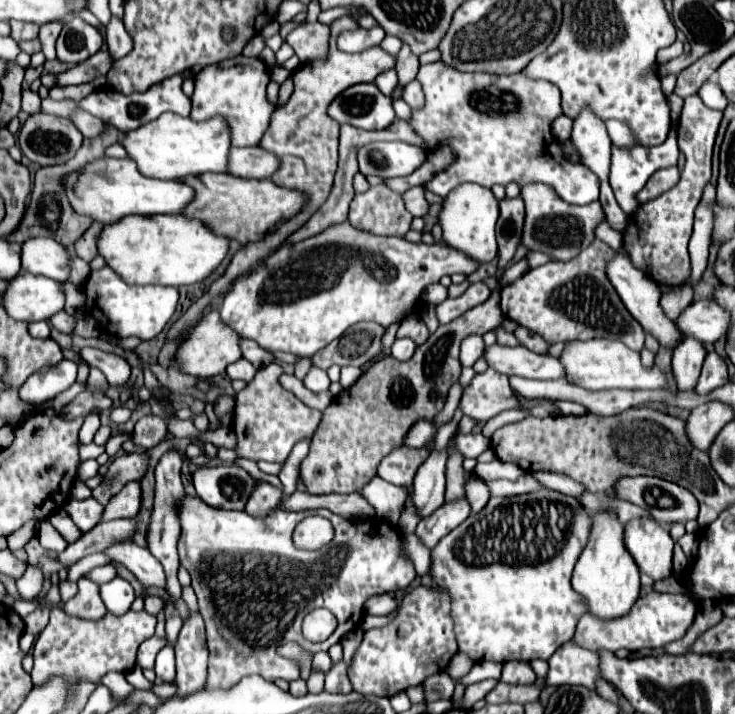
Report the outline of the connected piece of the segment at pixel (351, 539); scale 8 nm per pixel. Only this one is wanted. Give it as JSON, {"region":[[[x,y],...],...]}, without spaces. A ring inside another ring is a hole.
{"region":[[[183,494],[183,498],[177,502],[177,518],[181,524],[181,538],[179,538],[181,566],[191,574],[191,586],[197,594],[199,610],[201,616],[205,618],[207,632],[209,626],[215,624],[223,640],[229,644],[231,654],[235,656],[235,660],[223,660],[223,652],[215,652],[215,654],[209,652],[209,678],[207,678],[209,690],[231,688],[243,676],[251,676],[251,674],[261,674],[265,680],[277,680],[277,678],[283,678],[287,682],[297,680],[299,668],[293,662],[275,654],[275,648],[281,642],[295,640],[303,648],[309,648],[313,652],[329,648],[331,644],[339,642],[347,632],[359,628],[363,604],[367,602],[367,598],[375,594],[405,590],[415,580],[415,570],[411,562],[405,560],[401,550],[401,534],[397,536],[393,526],[389,526],[387,522],[379,524],[375,518],[363,522],[351,522],[329,510],[305,510],[305,512],[275,510],[265,520],[257,520],[247,512],[231,512],[231,510],[207,506],[201,498],[191,494]],[[315,514],[327,518],[333,524],[335,538],[317,552],[295,548],[291,544],[291,532],[303,518]],[[313,608],[331,610],[339,622],[337,630],[327,638],[327,642],[309,644],[307,640],[303,640],[301,622],[303,616]]]}

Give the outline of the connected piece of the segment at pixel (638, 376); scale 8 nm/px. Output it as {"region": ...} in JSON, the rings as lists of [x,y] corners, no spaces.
{"region":[[[571,340],[565,342],[563,354],[559,356],[565,368],[565,380],[573,382],[575,386],[587,390],[609,390],[609,388],[623,388],[623,390],[657,390],[661,388],[667,378],[657,368],[651,366],[649,370],[643,368],[639,352],[625,348],[621,342],[611,340]]]}

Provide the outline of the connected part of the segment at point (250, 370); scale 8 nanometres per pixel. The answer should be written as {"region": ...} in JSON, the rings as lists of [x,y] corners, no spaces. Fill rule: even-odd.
{"region":[[[237,360],[237,362],[233,362],[229,368],[227,368],[227,374],[229,374],[229,378],[231,380],[235,380],[235,378],[239,378],[239,380],[245,380],[245,382],[251,382],[253,380],[253,376],[255,376],[255,372],[257,372],[257,368],[249,362],[249,360]]]}

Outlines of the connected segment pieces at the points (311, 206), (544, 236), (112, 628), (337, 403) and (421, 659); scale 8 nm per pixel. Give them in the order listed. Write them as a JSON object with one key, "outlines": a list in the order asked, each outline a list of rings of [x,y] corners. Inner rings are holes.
{"outlines":[[[[343,17],[335,20],[331,24],[331,48],[329,48],[329,56],[325,62],[307,62],[301,64],[293,78],[295,78],[295,90],[291,94],[291,98],[287,100],[287,104],[275,108],[273,116],[271,116],[271,124],[265,132],[265,136],[259,140],[259,148],[273,152],[279,158],[279,168],[275,170],[275,174],[271,176],[273,184],[283,186],[283,188],[297,188],[301,194],[305,194],[307,202],[305,208],[301,208],[299,214],[295,214],[293,218],[289,218],[287,222],[283,222],[275,232],[269,232],[263,240],[257,242],[249,242],[245,244],[229,262],[225,274],[215,280],[211,284],[211,288],[169,328],[165,342],[177,342],[177,346],[189,336],[191,328],[201,320],[203,308],[221,300],[237,282],[237,278],[245,276],[255,264],[261,262],[261,258],[269,252],[273,252],[283,240],[287,240],[293,232],[297,232],[317,210],[319,206],[327,200],[331,186],[333,186],[333,176],[337,170],[337,142],[339,142],[339,124],[335,120],[329,120],[327,116],[327,106],[331,104],[331,100],[341,94],[345,88],[359,84],[359,82],[373,82],[381,72],[389,70],[395,66],[395,56],[383,52],[379,46],[365,50],[361,54],[347,54],[341,52],[337,48],[337,36],[344,30],[352,30],[359,27],[358,24],[349,17]]],[[[525,184],[521,188],[521,198],[525,202],[525,226],[521,234],[521,244],[527,250],[537,250],[551,260],[565,262],[575,258],[595,240],[595,228],[605,220],[601,204],[591,202],[587,206],[571,206],[559,198],[559,194],[549,184]]],[[[61,608],[51,612],[47,628],[39,634],[33,644],[33,660],[35,666],[31,670],[33,686],[43,686],[49,678],[59,676],[65,680],[95,680],[99,682],[107,672],[129,672],[137,660],[137,648],[143,640],[151,638],[155,632],[155,618],[139,612],[135,616],[129,610],[123,616],[105,614],[105,618],[97,622],[77,620],[67,616]]],[[[495,290],[485,304],[465,312],[465,316],[459,316],[457,320],[453,320],[445,326],[439,326],[437,332],[433,336],[429,336],[429,340],[415,350],[411,360],[399,362],[399,360],[391,360],[391,356],[387,356],[387,358],[379,360],[373,368],[363,372],[361,378],[351,388],[341,390],[341,394],[335,396],[335,400],[323,410],[323,420],[313,434],[311,450],[305,456],[305,460],[301,462],[301,476],[305,480],[307,492],[309,494],[333,494],[333,492],[351,494],[351,492],[361,490],[361,486],[365,486],[375,476],[379,462],[391,450],[395,450],[403,444],[405,434],[411,430],[413,424],[417,424],[419,420],[427,420],[433,424],[435,416],[443,410],[449,388],[461,374],[461,362],[459,362],[461,340],[469,334],[485,334],[491,328],[497,328],[501,322],[503,322],[503,314],[499,308],[499,290]]],[[[417,586],[403,596],[401,612],[393,622],[383,628],[365,630],[363,642],[349,666],[349,678],[357,692],[389,698],[445,670],[453,654],[457,654],[457,642],[449,616],[449,598],[437,592],[437,588]]]]}

